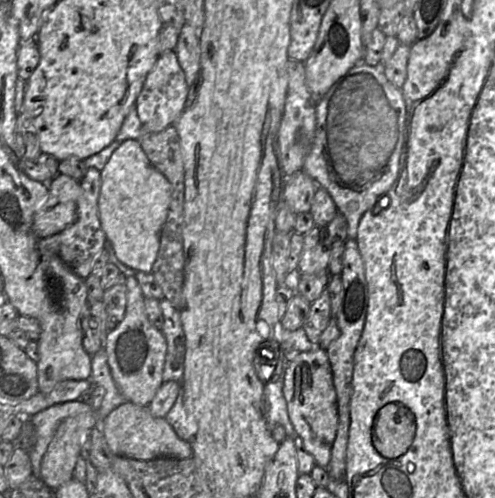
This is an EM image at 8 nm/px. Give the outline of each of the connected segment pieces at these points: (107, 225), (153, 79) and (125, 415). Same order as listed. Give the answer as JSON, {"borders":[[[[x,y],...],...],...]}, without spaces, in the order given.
{"borders":[[[[137,140],[123,141],[102,169],[98,199],[100,223],[117,258],[127,267],[151,273],[171,194],[170,182],[153,167]]],[[[175,50],[160,53],[154,67],[146,76],[143,87],[136,99],[135,108],[144,131],[158,133],[174,125],[183,113],[190,87],[178,62]]],[[[125,401],[103,419],[101,429],[110,450],[116,455],[145,461],[158,457],[186,459],[192,456],[190,444],[177,435],[165,417],[154,417],[147,406]]]]}

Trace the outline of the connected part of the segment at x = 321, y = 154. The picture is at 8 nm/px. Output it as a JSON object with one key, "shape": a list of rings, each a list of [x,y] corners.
{"shape":[[[363,61],[356,64],[344,76],[338,79],[327,93],[317,100],[315,139],[311,151],[305,158],[303,171],[317,183],[318,187],[325,189],[330,194],[336,205],[337,211],[345,216],[348,224],[348,238],[357,238],[361,217],[365,212],[373,207],[379,198],[388,192],[397,177],[400,166],[400,156],[405,138],[405,119],[406,107],[401,89],[395,87],[388,81],[381,66],[369,66]]]}

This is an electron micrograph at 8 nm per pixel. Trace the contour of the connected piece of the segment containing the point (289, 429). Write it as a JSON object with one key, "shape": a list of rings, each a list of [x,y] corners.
{"shape":[[[284,369],[279,379],[264,385],[266,417],[271,428],[275,425],[284,427],[287,437],[299,438],[290,420],[287,403],[283,395]]]}

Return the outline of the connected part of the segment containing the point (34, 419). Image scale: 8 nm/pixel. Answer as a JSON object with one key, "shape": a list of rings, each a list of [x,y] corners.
{"shape":[[[76,399],[50,406],[29,417],[36,433],[36,442],[29,451],[34,476],[41,477],[42,458],[60,422],[67,417],[90,412],[92,409],[89,403]]]}

